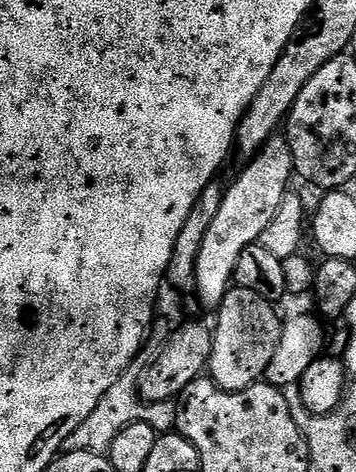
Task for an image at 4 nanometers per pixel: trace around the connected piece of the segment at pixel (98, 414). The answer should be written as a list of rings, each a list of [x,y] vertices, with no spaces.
[[[126,373],[103,393],[103,401],[95,405],[91,417],[63,441],[61,451],[64,453],[95,453],[96,455],[108,456],[111,449],[111,441],[119,437],[119,433],[127,425],[132,423],[146,423],[151,425],[158,433],[169,433],[177,426],[177,408],[172,402],[168,403],[145,403],[141,400],[141,395],[137,392],[137,375]]]

